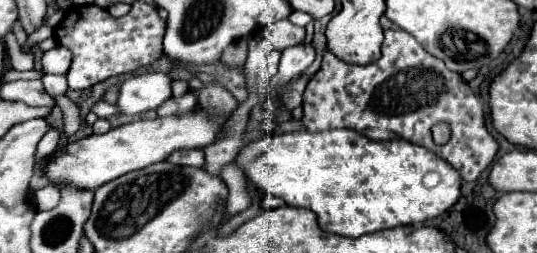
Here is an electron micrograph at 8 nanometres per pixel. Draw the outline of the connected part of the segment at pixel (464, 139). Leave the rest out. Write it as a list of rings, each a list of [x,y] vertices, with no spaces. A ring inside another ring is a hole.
[[[388,31],[386,41],[382,45],[382,57],[366,67],[348,67],[334,55],[326,53],[322,59],[320,71],[310,79],[304,91],[304,117],[302,123],[308,131],[324,131],[324,129],[354,129],[366,135],[372,141],[390,141],[404,139],[414,145],[422,145],[450,163],[464,181],[476,181],[478,175],[492,163],[498,143],[488,133],[484,125],[484,111],[480,99],[472,93],[468,83],[462,83],[460,73],[450,71],[440,59],[422,49],[422,45],[406,31]],[[436,123],[450,123],[450,145],[434,145],[432,143],[432,127]]]

